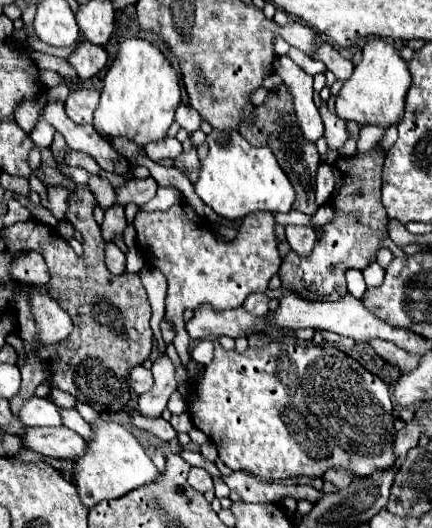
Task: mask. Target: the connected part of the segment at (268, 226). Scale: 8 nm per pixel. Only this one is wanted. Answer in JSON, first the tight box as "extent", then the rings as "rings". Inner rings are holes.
{"extent":[133,204,281,366],"rings":[[[175,204],[165,212],[139,212],[133,220],[133,226],[137,230],[137,244],[141,252],[145,250],[145,260],[153,264],[157,270],[163,272],[163,276],[169,282],[167,298],[165,298],[165,320],[173,322],[176,329],[176,336],[173,344],[181,358],[183,366],[187,366],[191,360],[188,352],[190,337],[185,330],[183,312],[197,310],[203,304],[209,304],[213,310],[229,310],[237,308],[245,302],[245,298],[253,292],[265,292],[269,286],[269,280],[279,272],[281,256],[277,252],[275,242],[275,220],[271,212],[253,212],[243,218],[243,224],[239,228],[239,236],[233,242],[221,242],[213,231],[203,228],[199,216],[185,204]]]}

